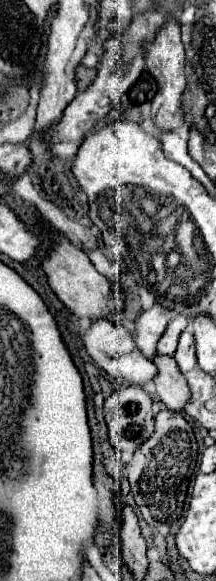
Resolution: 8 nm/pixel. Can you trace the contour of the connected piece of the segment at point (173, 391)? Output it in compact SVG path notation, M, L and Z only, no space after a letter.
M156 354L152 362L158 368L158 374L154 376L154 384L156 384L156 394L160 402L168 410L182 410L182 406L188 402L188 396L190 396L186 378L176 368L176 362L172 360L172 356Z

